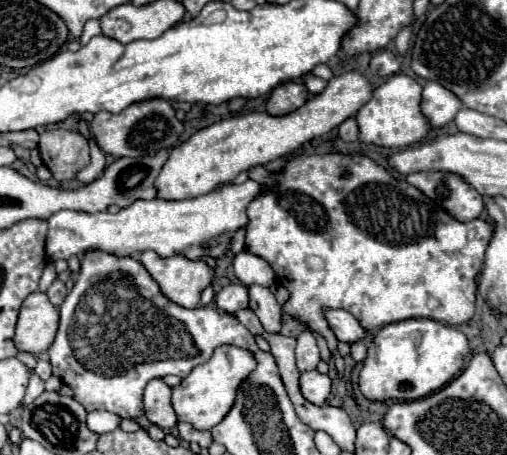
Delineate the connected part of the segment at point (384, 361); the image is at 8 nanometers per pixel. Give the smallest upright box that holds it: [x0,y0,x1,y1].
[359,318,467,400]

